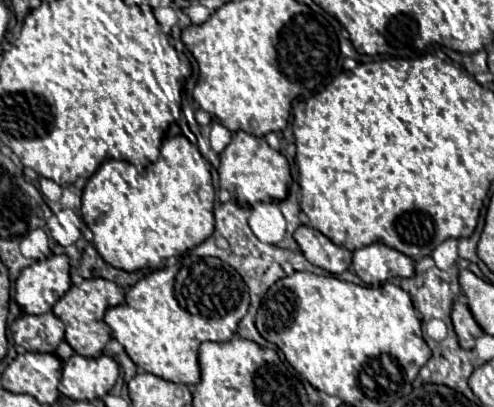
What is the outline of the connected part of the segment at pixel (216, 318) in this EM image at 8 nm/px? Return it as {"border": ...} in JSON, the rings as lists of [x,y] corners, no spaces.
{"border":[[[184,254],[178,264],[140,278],[122,304],[106,310],[104,322],[132,358],[137,373],[148,372],[176,384],[196,384],[200,380],[198,346],[206,340],[230,340],[248,304],[248,286],[232,266],[220,258]]]}

